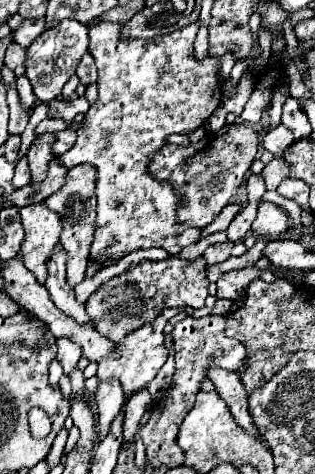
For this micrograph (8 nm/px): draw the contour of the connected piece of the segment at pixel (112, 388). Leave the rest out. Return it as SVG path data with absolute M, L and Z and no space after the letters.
M116 377L98 383L96 405L98 405L98 435L100 439L104 439L104 435L110 429L110 423L124 407L124 391Z

